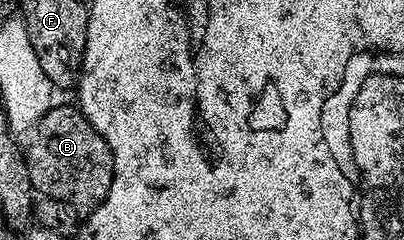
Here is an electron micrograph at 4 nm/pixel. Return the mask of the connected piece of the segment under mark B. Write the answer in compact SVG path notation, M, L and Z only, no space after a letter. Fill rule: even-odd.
M53 105L37 121L35 130L30 132L28 143L25 143L25 154L29 165L29 181L33 181L40 196L68 203L74 211L90 213L105 201L109 185L113 181L113 153L89 125L78 106L59 107Z

